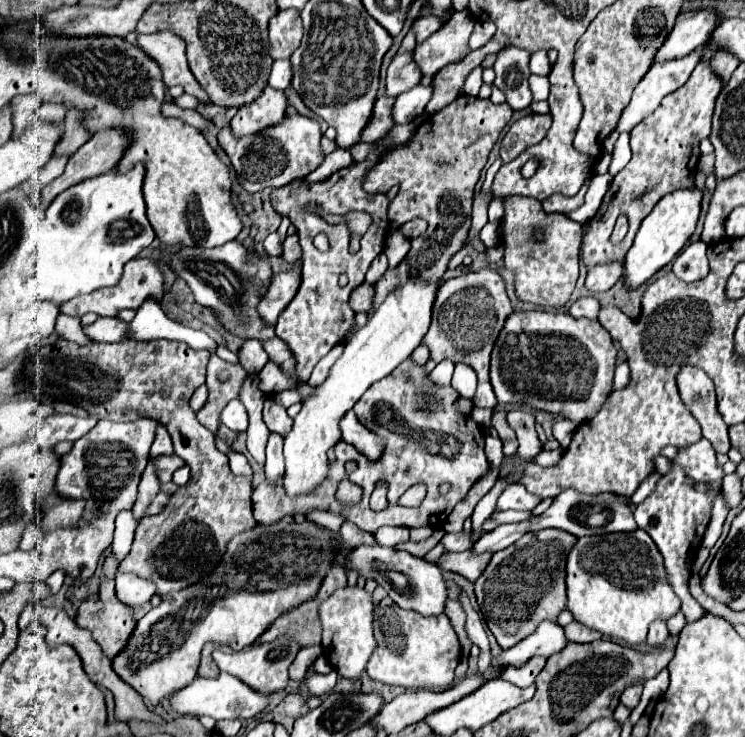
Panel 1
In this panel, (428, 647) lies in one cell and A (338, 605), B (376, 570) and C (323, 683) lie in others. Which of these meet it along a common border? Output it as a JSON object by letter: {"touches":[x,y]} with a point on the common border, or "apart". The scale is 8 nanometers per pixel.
{"A":{"touches":[374,639]},"B":{"touches":[411,609]},"C":"apart"}

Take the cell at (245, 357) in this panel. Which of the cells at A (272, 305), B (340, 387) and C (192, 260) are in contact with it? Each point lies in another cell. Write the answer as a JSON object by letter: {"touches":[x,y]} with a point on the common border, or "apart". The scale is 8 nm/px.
{"A":"apart","B":"apart","C":{"touches":[262,346]}}

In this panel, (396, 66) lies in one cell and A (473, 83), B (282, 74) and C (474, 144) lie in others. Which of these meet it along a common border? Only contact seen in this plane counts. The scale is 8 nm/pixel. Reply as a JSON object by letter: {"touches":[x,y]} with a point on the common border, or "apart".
{"A":"apart","B":"apart","C":"apart"}

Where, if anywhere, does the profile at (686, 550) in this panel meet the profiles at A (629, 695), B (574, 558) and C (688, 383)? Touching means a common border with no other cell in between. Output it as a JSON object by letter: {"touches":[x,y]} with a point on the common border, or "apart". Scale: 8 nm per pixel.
{"A":"apart","B":{"touches":[663,565]},"C":{"touches":[710,443]}}

